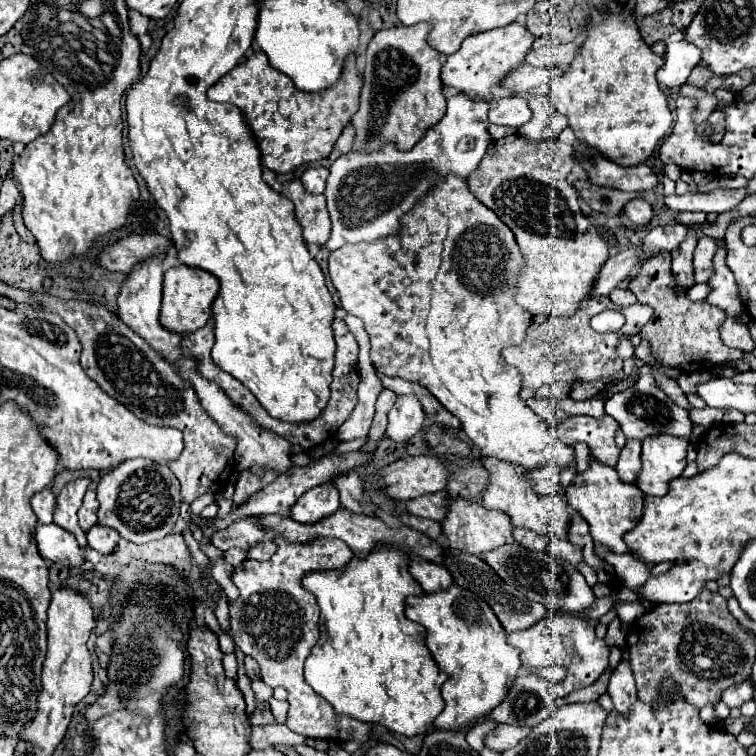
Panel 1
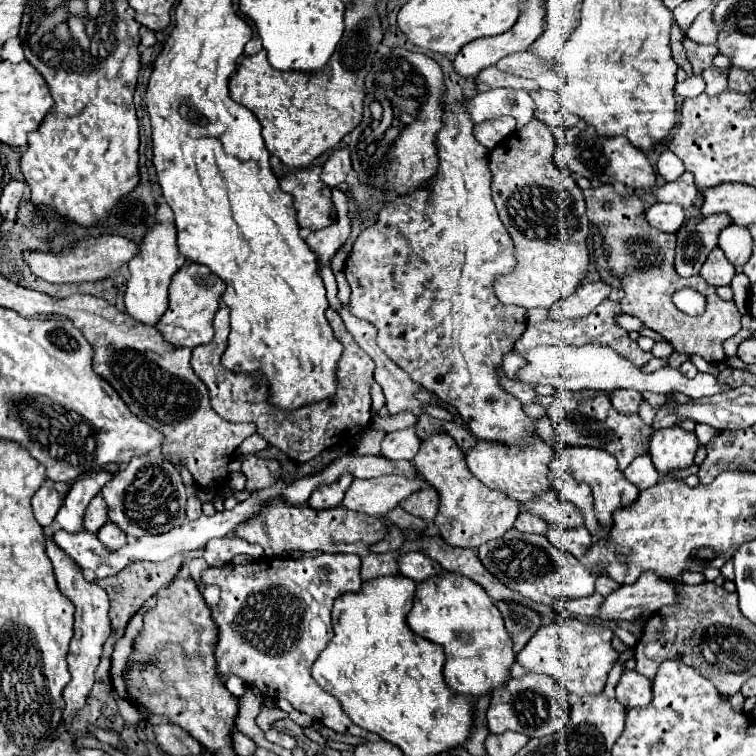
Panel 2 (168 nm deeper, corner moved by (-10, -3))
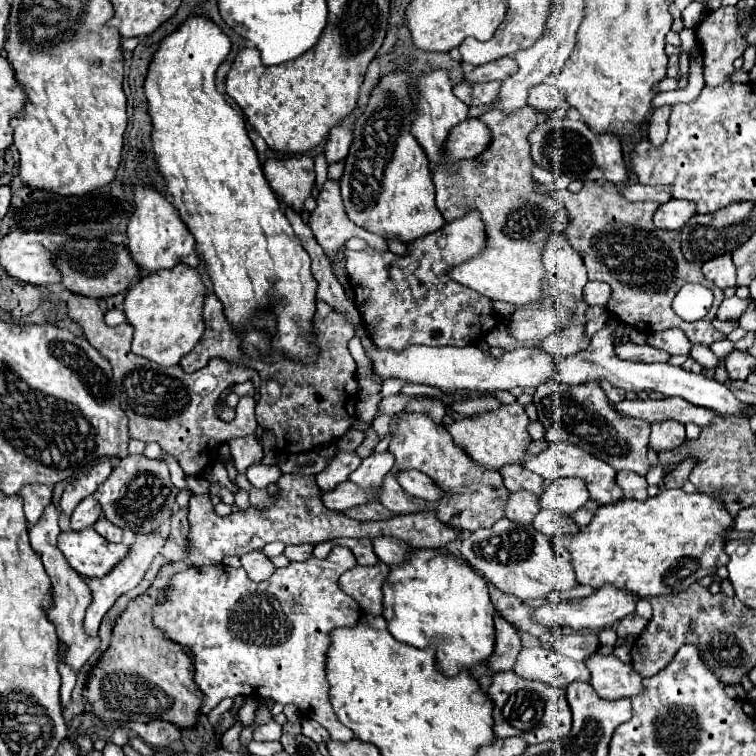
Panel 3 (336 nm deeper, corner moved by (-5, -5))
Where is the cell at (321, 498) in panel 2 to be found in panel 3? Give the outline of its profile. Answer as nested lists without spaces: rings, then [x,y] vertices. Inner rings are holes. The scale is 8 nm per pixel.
[[[351,451],[351,453],[337,453],[337,457],[317,475],[317,485],[321,493],[327,493],[335,489],[339,483],[347,481],[351,471],[357,469],[361,459]]]

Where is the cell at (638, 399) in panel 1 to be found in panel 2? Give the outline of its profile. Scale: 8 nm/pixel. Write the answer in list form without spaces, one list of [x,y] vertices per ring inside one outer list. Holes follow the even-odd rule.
[[[620,389],[620,391],[612,391],[610,399],[612,399],[612,405],[616,407],[616,411],[620,411],[620,413],[636,413],[638,403],[642,401],[642,395],[638,391]]]

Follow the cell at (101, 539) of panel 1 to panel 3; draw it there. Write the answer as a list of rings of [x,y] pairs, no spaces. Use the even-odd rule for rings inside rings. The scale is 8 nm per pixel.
[[[101,517],[97,523],[95,523],[95,527],[93,527],[101,537],[105,537],[107,541],[111,541],[111,543],[121,543],[121,539],[123,539],[123,531],[117,527],[117,525],[113,525],[111,521],[107,521],[105,517]]]

